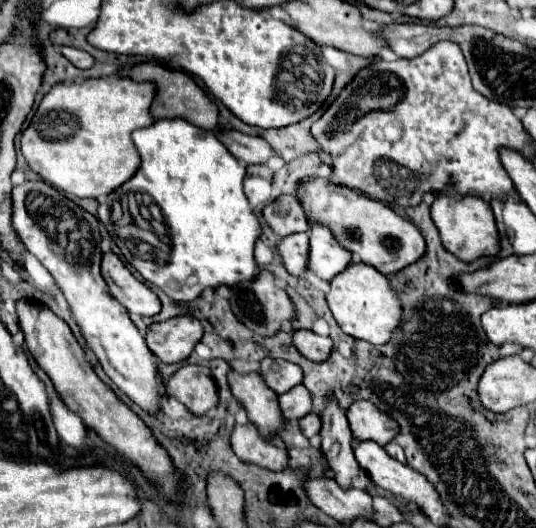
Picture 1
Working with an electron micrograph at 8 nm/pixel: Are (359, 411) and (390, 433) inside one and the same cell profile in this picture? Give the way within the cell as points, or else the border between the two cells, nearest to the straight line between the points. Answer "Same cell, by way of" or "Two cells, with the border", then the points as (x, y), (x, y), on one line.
Same cell, by way of (389, 434)

